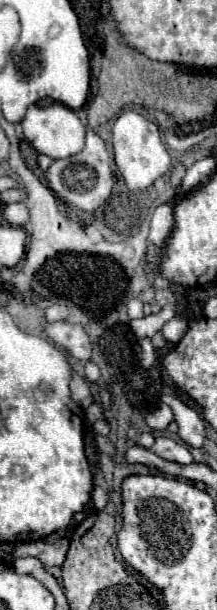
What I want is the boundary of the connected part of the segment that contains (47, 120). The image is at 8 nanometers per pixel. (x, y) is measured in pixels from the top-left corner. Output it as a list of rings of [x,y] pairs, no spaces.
[[[53,103],[45,109],[35,105],[29,107],[25,119],[21,121],[21,127],[23,127],[25,139],[35,147],[35,151],[51,159],[67,159],[71,155],[77,155],[85,145],[85,127],[81,119],[75,115],[75,111],[71,111],[61,103]]]

